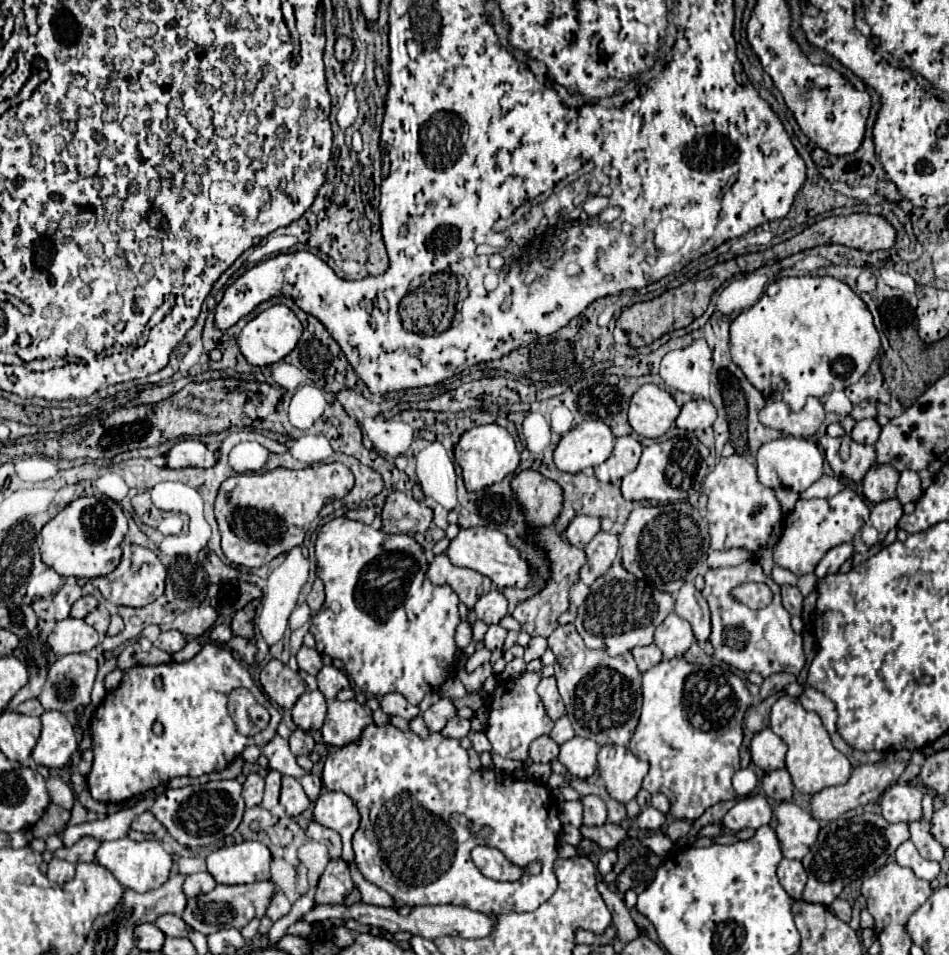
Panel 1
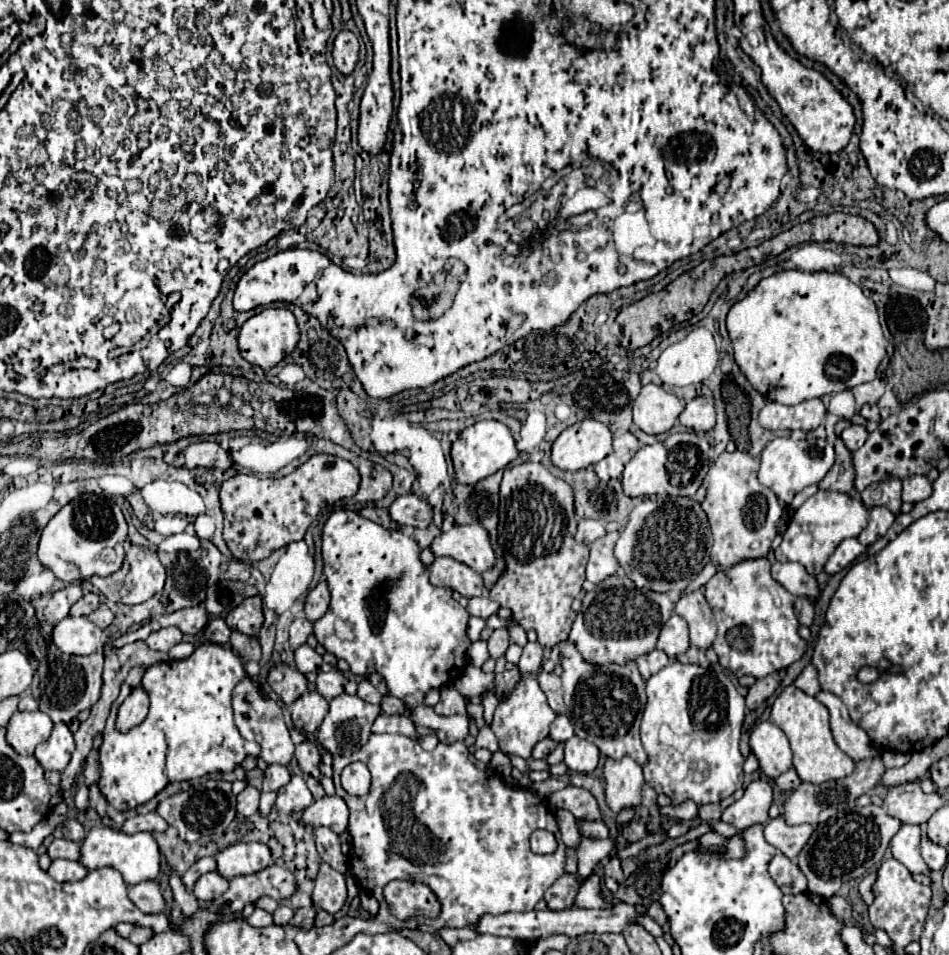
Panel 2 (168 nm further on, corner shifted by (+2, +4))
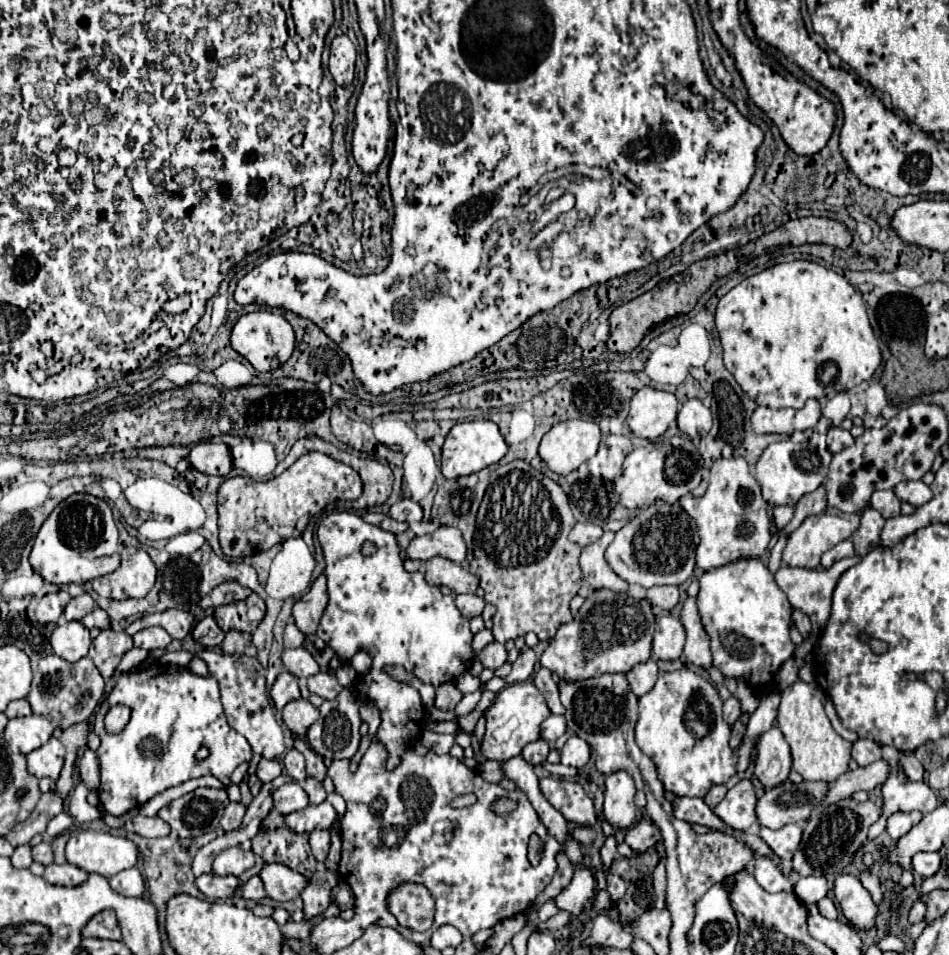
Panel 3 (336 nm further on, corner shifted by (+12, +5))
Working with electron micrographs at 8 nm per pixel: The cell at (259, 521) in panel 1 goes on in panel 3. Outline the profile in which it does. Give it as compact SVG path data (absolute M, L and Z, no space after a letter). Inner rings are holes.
M304 453L282 475L268 481L254 481L250 477L230 477L218 489L218 529L220 547L226 557L250 557L274 543L290 537L300 537L298 523L316 515L328 503L340 499L358 499L362 491L360 475L324 453Z

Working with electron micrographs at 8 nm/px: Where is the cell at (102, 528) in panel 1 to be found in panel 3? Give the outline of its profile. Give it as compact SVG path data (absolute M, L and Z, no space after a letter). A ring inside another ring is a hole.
M88 493L64 499L40 527L30 553L30 565L50 583L86 583L116 571L120 565L118 529L108 503Z

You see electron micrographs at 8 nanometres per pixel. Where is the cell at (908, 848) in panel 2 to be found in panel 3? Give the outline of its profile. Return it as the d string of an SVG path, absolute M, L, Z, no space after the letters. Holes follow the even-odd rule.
M912 811L912 813L896 813L888 819L888 827L886 827L886 833L888 837L892 839L892 843L896 843L900 837L904 837L916 823L920 823L922 815L918 811Z

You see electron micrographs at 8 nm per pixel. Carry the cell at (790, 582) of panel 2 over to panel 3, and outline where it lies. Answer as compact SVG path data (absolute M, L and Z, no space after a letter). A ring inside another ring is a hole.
M852 555L852 557L846 557L846 559L840 559L836 561L830 569L824 569L824 571L816 571L816 569L802 569L802 567L780 567L776 573L774 573L774 579L778 583L778 587L788 595L788 601L792 603L792 607L804 611L810 621L812 621L812 631L814 633L820 633L824 629L824 623L830 615L830 603L832 603L832 591L836 587L836 581L838 577L852 565L856 565L860 561L860 555Z

